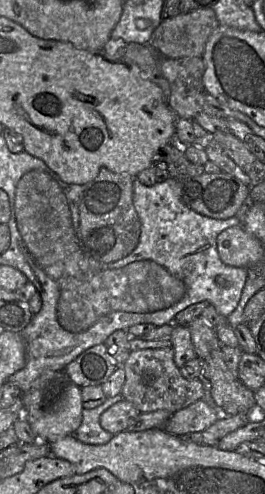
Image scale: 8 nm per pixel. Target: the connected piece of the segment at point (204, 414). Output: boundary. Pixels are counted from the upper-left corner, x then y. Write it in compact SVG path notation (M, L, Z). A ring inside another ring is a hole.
M203 399L173 413L164 430L180 437L194 432L203 432L218 420L216 411Z

